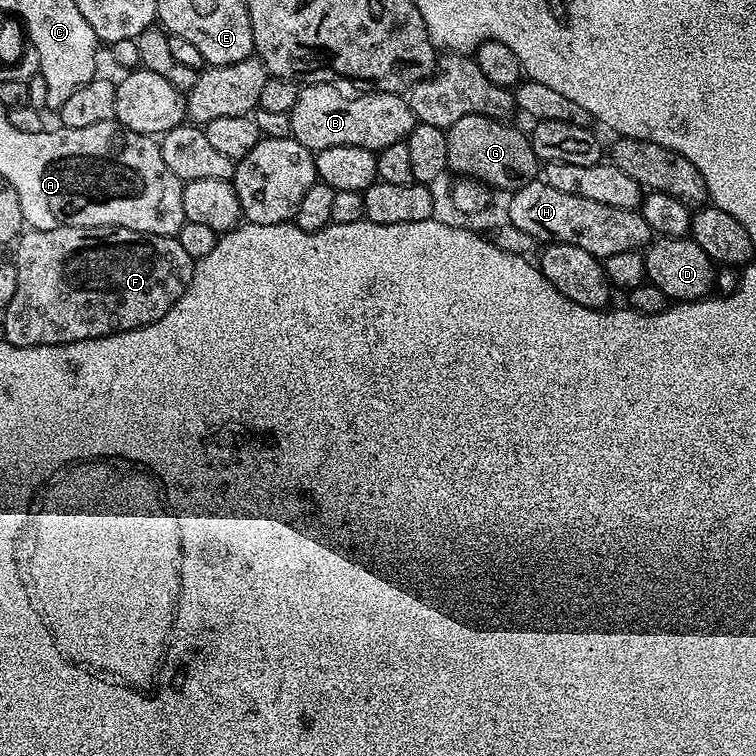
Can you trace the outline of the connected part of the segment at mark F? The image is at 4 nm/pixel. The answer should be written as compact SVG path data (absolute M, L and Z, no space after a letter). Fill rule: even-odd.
M66 226L58 230L38 230L33 228L25 231L23 235L15 241L16 257L14 263L18 270L18 286L14 290L14 298L10 298L8 307L3 309L4 316L4 336L3 339L9 344L25 348L26 346L42 346L43 344L69 344L79 340L89 340L99 336L113 336L116 332L129 332L135 328L145 328L148 324L158 322L182 298L186 286L190 286L190 278L194 262L186 250L176 241L175 236L155 236L145 232L135 232L125 228L75 228Z

